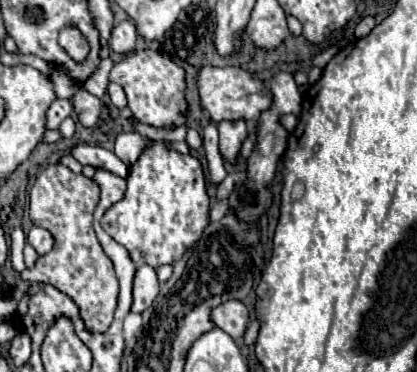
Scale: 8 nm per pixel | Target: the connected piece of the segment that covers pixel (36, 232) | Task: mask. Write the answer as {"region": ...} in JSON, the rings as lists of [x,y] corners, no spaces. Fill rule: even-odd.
{"region":[[[32,226],[32,230],[28,232],[28,244],[32,244],[34,250],[42,256],[54,248],[54,238],[46,228]]]}

